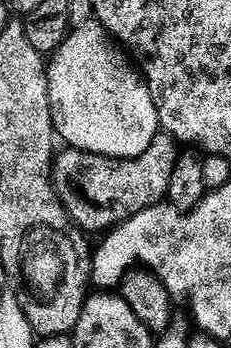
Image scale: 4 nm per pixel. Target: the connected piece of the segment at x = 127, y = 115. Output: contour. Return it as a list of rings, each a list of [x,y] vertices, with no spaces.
[[[93,22],[72,28],[51,57],[47,69],[52,124],[56,128],[57,137],[67,147],[99,156],[112,156],[116,160],[134,160],[150,150],[154,138],[161,131],[158,110],[148,89],[148,81],[138,71],[137,65],[129,57],[128,61],[123,54],[103,24]]]

